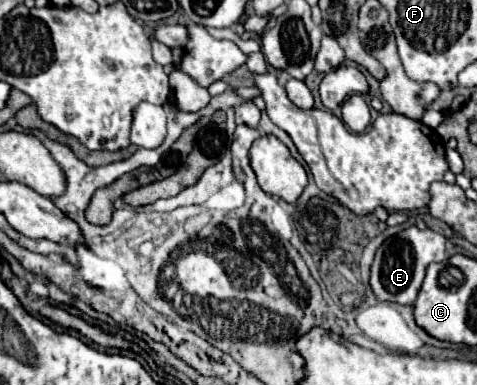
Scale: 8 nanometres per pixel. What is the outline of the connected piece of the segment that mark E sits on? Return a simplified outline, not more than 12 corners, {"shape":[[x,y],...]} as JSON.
{"shape":[[401,230],[371,266],[377,300],[413,304],[427,266],[447,260],[447,238]]}

